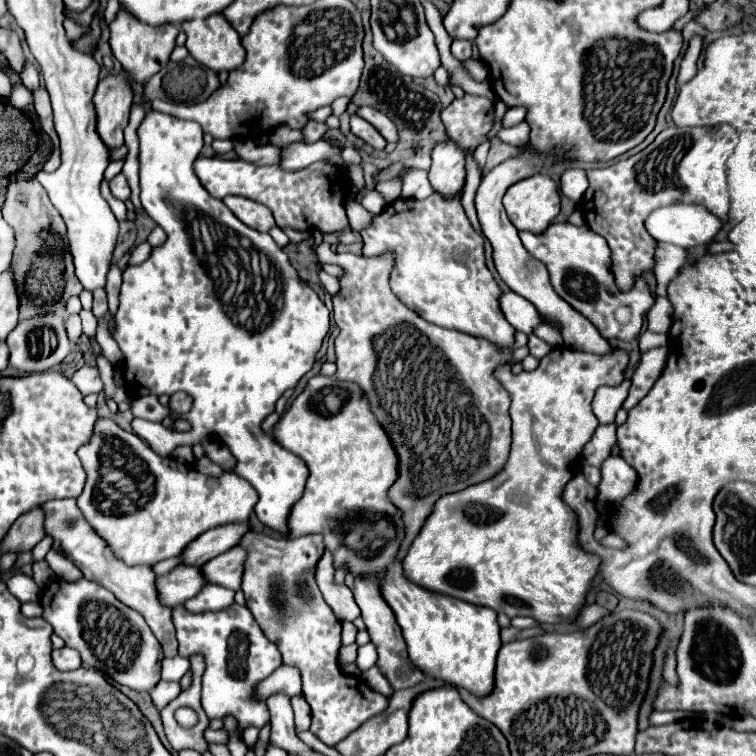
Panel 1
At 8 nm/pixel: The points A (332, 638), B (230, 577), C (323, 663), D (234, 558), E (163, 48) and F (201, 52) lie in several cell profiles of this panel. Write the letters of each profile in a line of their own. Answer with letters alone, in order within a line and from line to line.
A C
B D
E
F

